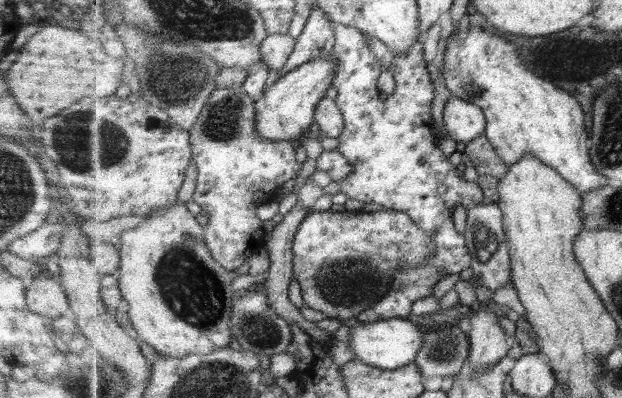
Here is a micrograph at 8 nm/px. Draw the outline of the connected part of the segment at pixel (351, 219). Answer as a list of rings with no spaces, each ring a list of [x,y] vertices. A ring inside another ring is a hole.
[[[390,209],[376,212],[316,212],[306,216],[296,232],[293,252],[294,278],[300,282],[305,305],[321,311],[330,319],[356,321],[358,314],[369,310],[392,288],[401,269],[417,267],[436,256],[436,241],[407,213]]]

